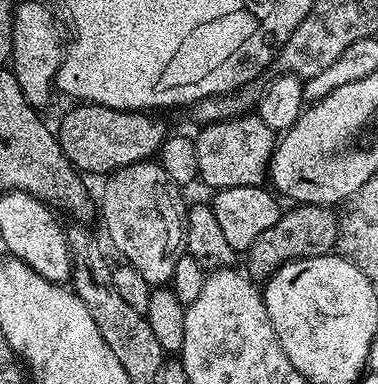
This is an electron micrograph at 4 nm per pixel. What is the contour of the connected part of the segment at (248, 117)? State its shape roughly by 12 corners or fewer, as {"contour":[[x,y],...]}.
{"contour":[[256,114],[194,133],[211,190],[262,185],[277,132]]}

